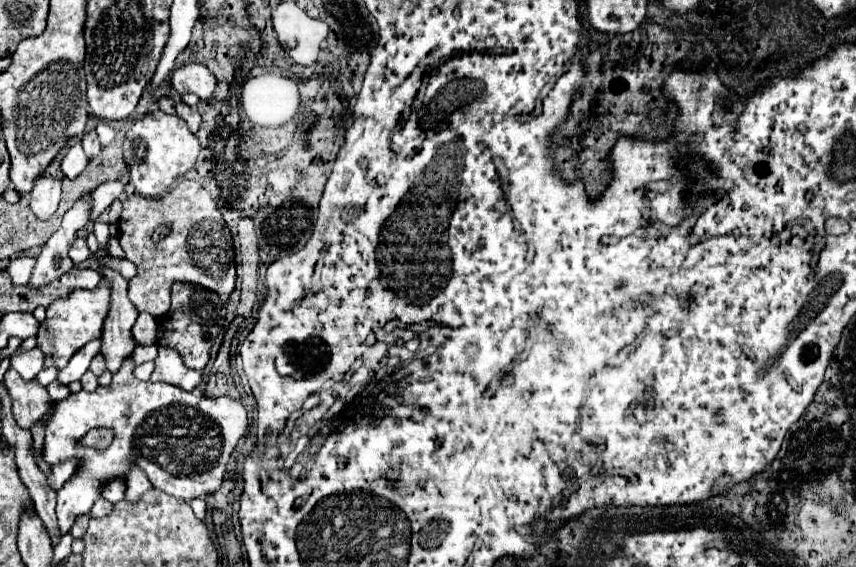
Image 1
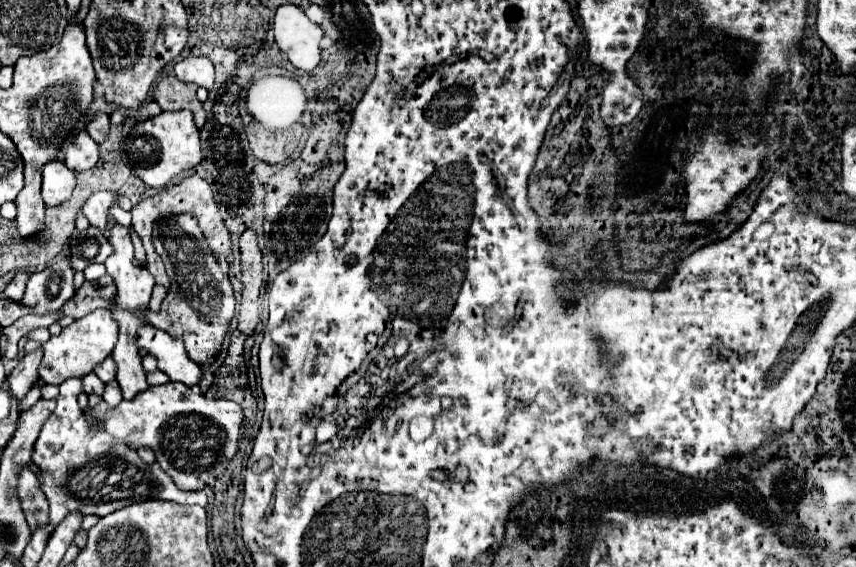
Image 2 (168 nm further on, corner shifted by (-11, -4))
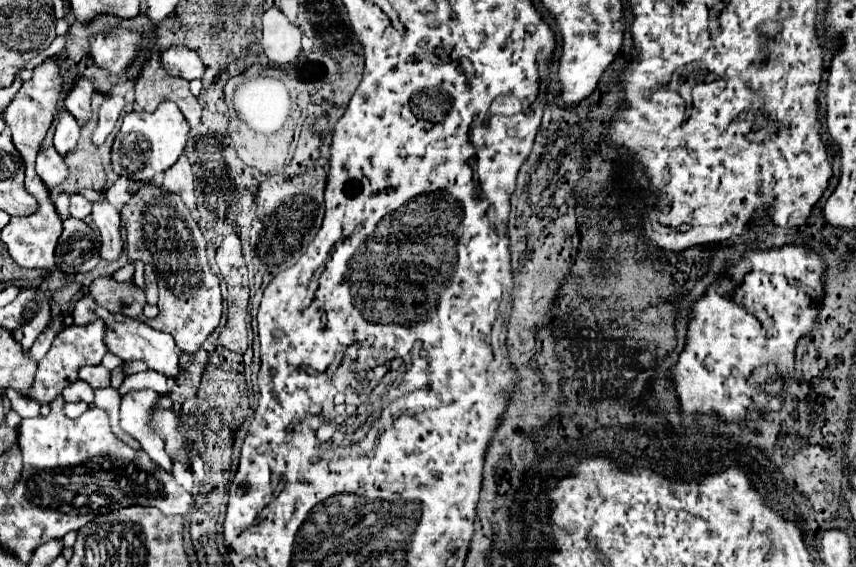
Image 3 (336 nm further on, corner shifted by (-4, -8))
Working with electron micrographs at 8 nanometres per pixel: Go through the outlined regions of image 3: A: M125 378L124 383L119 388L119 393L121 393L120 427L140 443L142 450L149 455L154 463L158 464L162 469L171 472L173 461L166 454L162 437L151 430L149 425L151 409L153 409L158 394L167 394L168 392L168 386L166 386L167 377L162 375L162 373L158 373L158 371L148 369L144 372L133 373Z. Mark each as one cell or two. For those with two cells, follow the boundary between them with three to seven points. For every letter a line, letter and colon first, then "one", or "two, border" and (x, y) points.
A: two, border (158, 393), (149, 388), (139, 388), (128, 390), (121, 395)

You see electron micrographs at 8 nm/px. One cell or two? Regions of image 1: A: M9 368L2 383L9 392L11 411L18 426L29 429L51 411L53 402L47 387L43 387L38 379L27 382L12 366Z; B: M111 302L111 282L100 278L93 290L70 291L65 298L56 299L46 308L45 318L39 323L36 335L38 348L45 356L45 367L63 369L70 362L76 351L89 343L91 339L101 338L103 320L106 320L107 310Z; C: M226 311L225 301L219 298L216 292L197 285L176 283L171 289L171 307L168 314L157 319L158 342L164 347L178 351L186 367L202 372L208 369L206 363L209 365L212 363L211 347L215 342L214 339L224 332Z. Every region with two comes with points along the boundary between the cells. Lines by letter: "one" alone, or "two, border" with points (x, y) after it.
A: one
B: one
C: one

